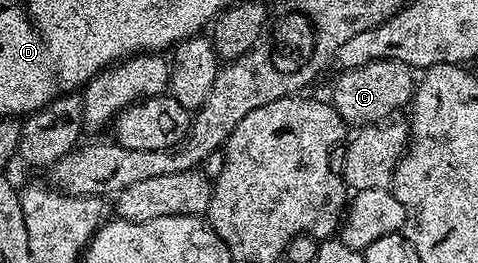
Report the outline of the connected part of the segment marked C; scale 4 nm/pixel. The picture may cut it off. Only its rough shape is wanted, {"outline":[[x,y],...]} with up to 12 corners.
{"outline":[[395,59],[341,72],[332,105],[348,125],[389,120],[416,75]]}

